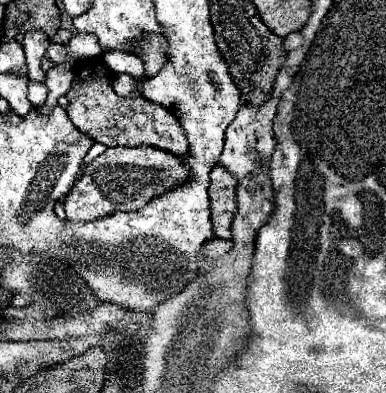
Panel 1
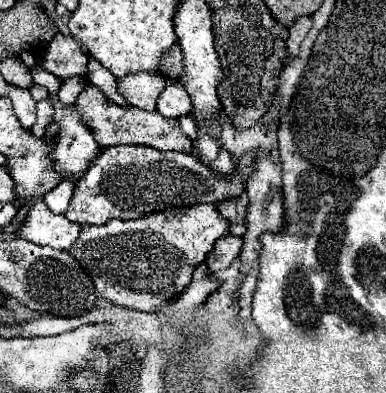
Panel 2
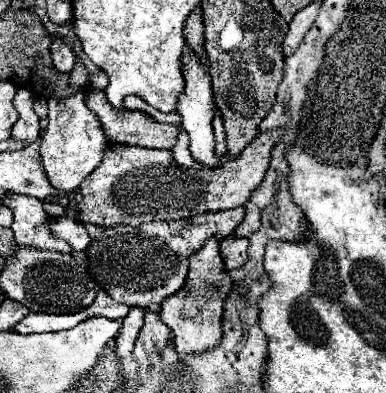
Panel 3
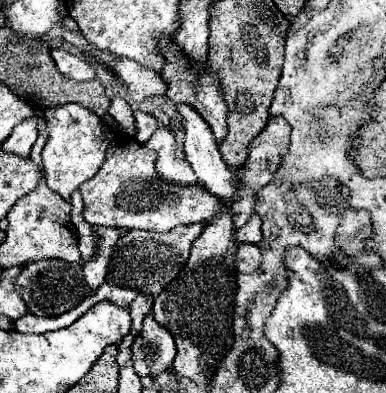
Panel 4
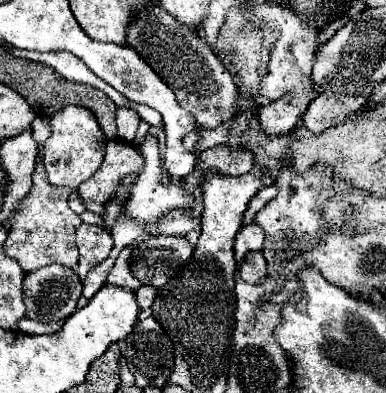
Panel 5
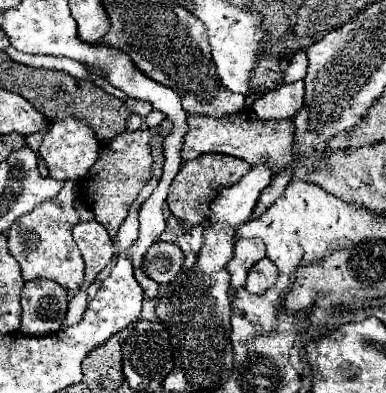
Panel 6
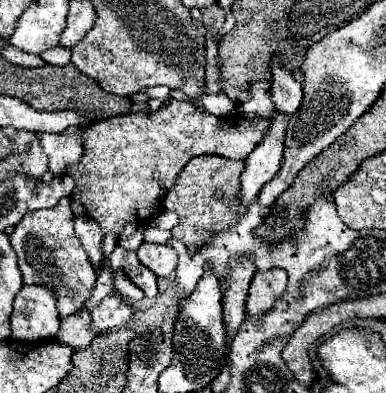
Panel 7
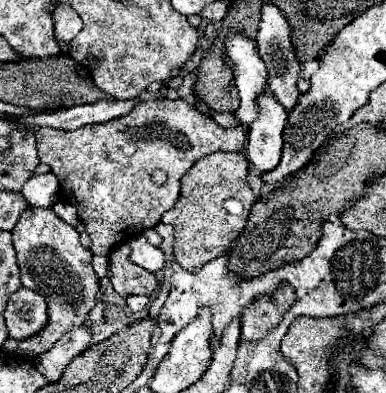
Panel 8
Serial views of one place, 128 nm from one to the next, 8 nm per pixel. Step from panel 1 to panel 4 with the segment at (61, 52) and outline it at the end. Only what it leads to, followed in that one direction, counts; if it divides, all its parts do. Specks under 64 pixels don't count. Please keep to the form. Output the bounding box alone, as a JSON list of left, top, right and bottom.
[50,48,94,82]

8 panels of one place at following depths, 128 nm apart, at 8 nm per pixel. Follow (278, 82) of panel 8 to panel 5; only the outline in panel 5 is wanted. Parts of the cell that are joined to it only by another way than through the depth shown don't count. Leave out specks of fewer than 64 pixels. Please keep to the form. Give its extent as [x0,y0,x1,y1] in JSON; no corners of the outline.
[258,98,298,136]

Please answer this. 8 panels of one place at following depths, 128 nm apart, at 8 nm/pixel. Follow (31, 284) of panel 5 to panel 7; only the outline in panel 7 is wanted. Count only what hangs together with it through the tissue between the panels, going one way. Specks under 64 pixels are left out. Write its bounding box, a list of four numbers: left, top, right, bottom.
[10,286,60,340]

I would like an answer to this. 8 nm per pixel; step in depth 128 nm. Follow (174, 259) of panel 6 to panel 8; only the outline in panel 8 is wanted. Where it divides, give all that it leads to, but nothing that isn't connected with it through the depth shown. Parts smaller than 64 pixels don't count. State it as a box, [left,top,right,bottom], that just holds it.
[130,234,166,274]

